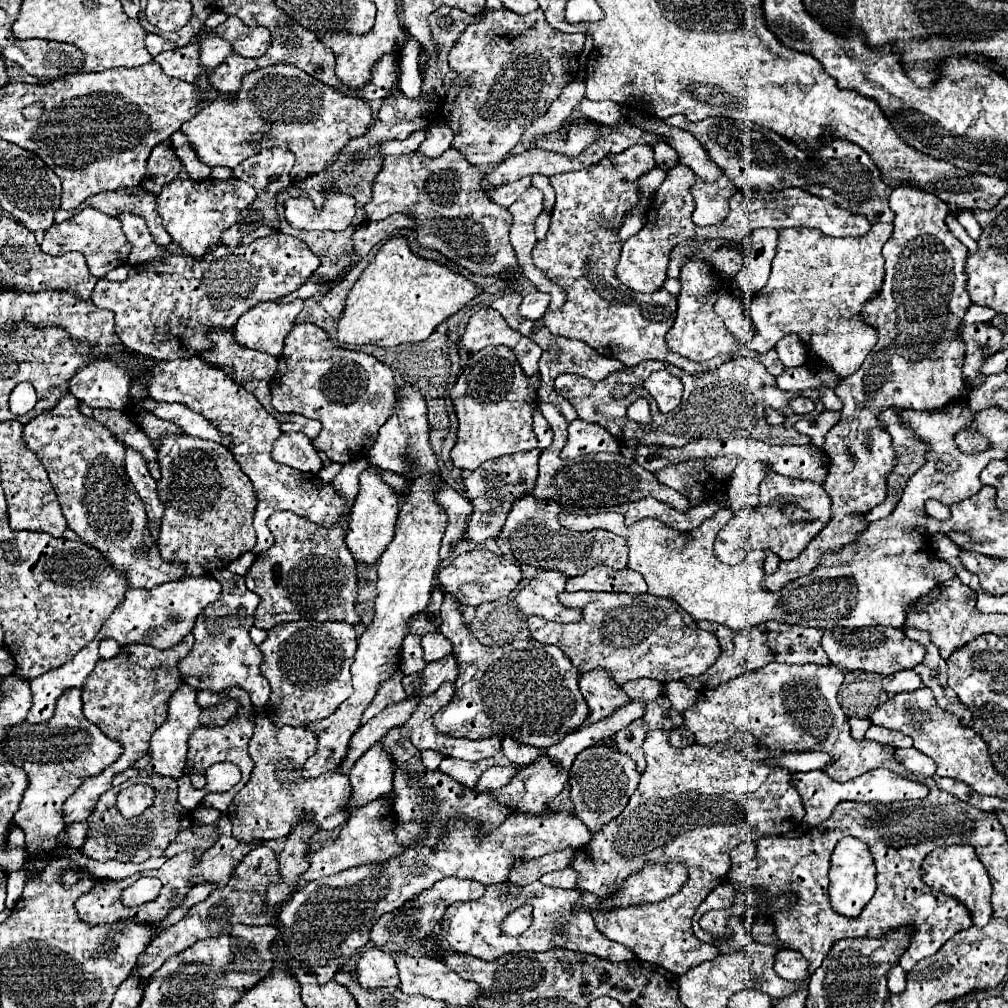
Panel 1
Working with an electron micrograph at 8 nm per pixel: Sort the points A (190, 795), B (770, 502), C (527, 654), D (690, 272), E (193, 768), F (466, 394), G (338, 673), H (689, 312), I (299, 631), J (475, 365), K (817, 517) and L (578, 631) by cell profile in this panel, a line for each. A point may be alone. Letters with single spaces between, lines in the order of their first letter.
A
B K
C
D H
E
F J
G I
L

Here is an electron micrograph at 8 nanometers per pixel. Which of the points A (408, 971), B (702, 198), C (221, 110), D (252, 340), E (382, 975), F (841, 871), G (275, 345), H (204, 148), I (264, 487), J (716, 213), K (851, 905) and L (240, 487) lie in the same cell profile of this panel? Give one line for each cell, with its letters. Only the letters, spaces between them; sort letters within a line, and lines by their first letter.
A
B J
C H
D G
E
F K
I
L

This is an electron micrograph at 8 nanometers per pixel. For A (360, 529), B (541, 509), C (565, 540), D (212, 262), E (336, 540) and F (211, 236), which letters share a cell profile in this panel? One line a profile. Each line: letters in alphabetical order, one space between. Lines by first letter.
A
B C
D
E
F

